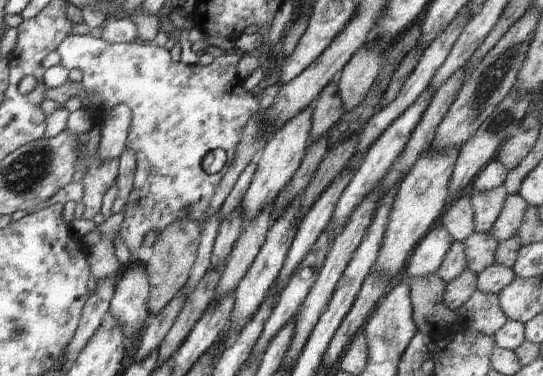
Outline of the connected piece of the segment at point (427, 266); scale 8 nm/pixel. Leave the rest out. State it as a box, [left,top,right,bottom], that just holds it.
[408,225,453,279]

